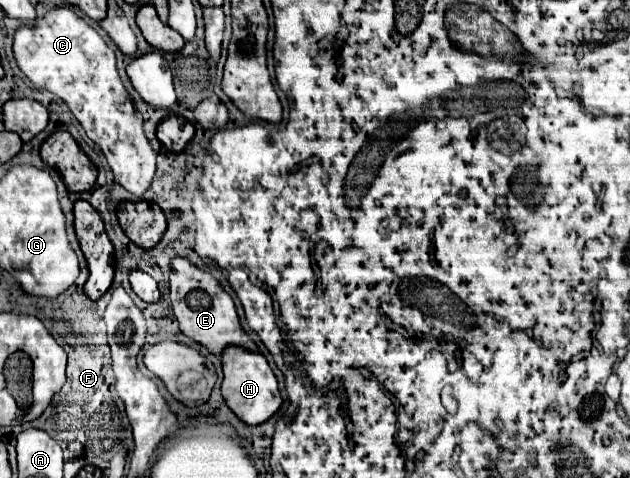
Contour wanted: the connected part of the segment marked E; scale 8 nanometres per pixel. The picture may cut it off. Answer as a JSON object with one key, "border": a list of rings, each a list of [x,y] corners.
{"border":[[[173,258],[169,284],[171,284],[171,306],[179,320],[179,328],[185,336],[199,342],[215,356],[219,356],[229,346],[239,346],[257,352],[255,342],[239,324],[239,316],[235,312],[231,296],[221,288],[221,284],[211,274],[199,270],[185,258]]]}

